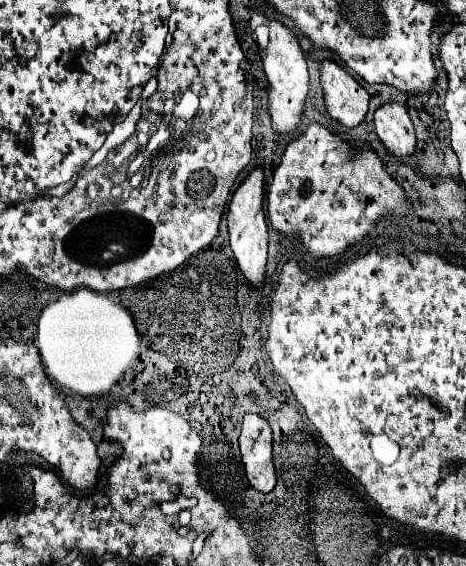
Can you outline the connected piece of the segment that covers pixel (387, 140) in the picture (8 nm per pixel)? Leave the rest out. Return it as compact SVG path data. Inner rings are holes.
M386 103L374 113L376 135L384 147L396 157L410 157L416 149L414 125L408 111L400 103Z

